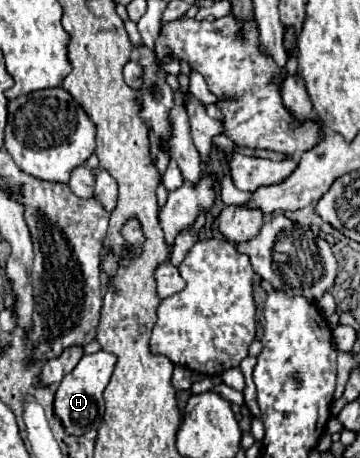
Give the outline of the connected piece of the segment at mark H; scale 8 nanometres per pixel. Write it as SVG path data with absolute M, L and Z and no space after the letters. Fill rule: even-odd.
M96 352L96 354L84 354L82 360L76 364L76 368L64 376L64 380L60 382L58 390L56 390L56 398L54 398L54 412L56 416L62 420L64 428L68 434L86 434L86 436L94 436L100 422L102 422L102 414L104 414L104 390L110 382L110 374L114 372L116 366L116 358L110 352Z

